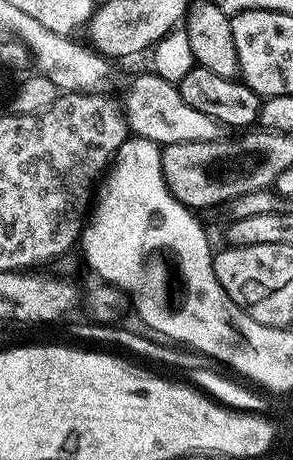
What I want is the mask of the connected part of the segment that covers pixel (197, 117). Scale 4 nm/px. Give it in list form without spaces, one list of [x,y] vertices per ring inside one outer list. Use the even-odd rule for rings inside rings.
[[[155,73],[136,76],[124,100],[127,126],[137,137],[146,138],[165,147],[180,142],[214,142],[227,136],[227,128],[214,117],[204,115],[185,103],[177,84]]]

